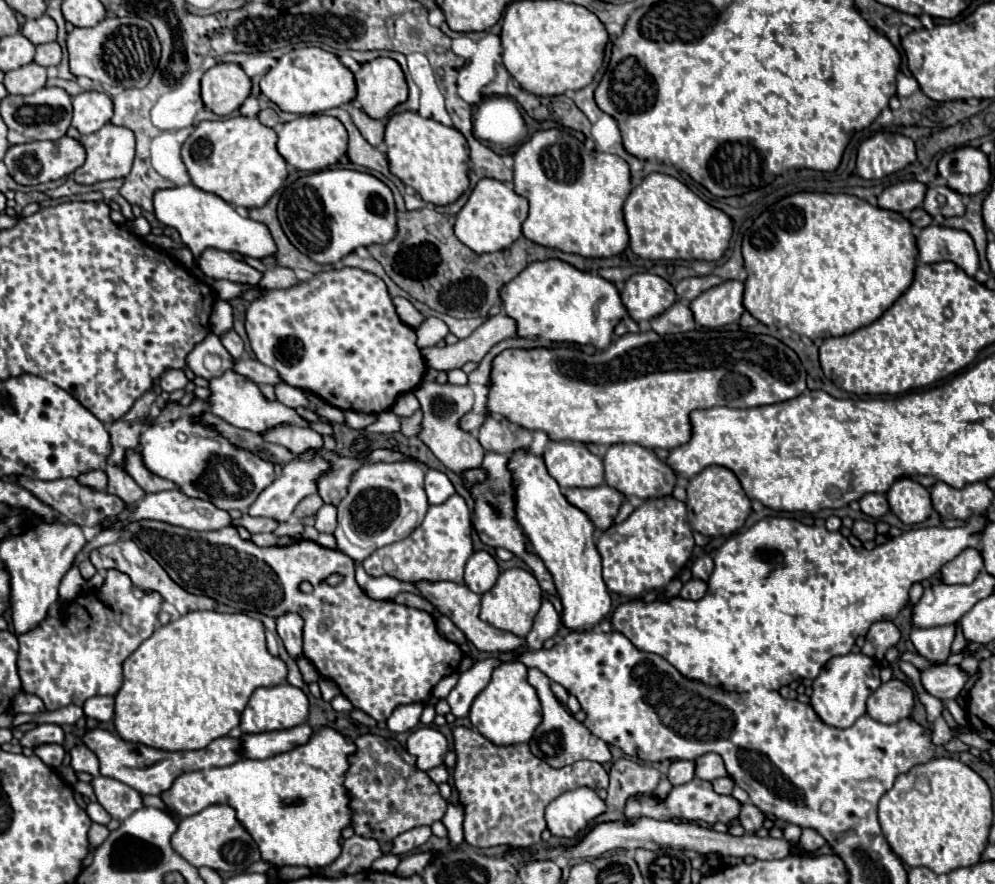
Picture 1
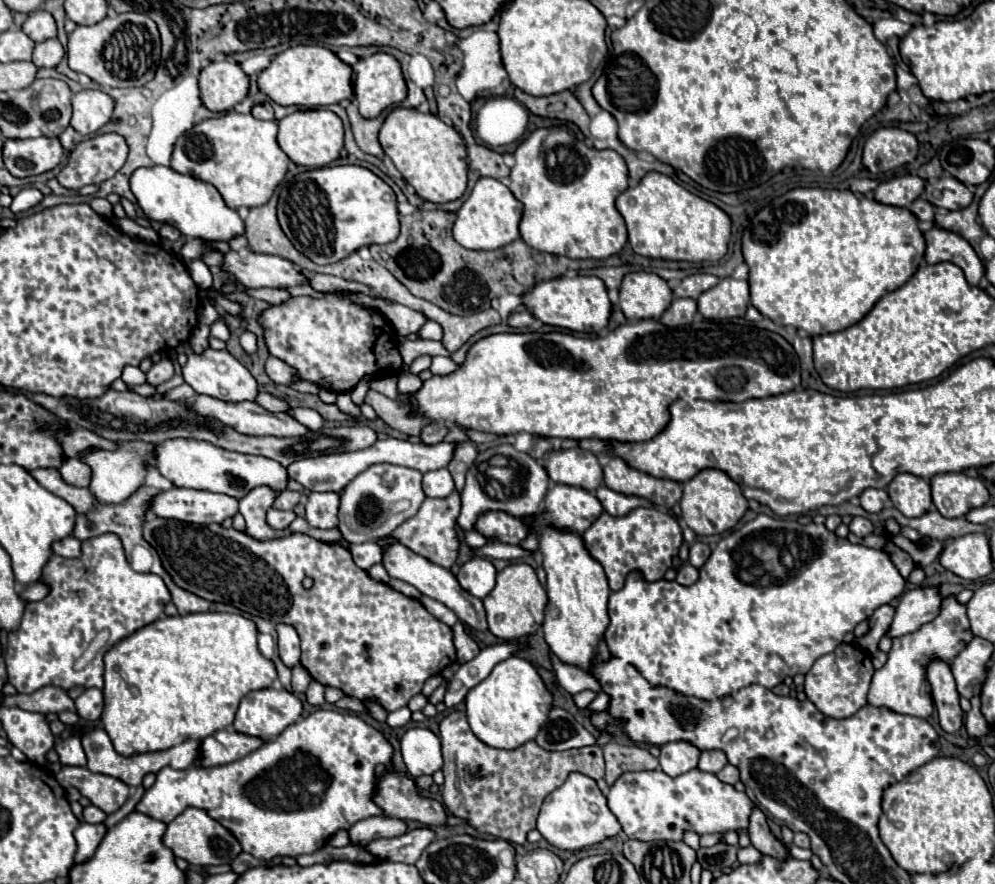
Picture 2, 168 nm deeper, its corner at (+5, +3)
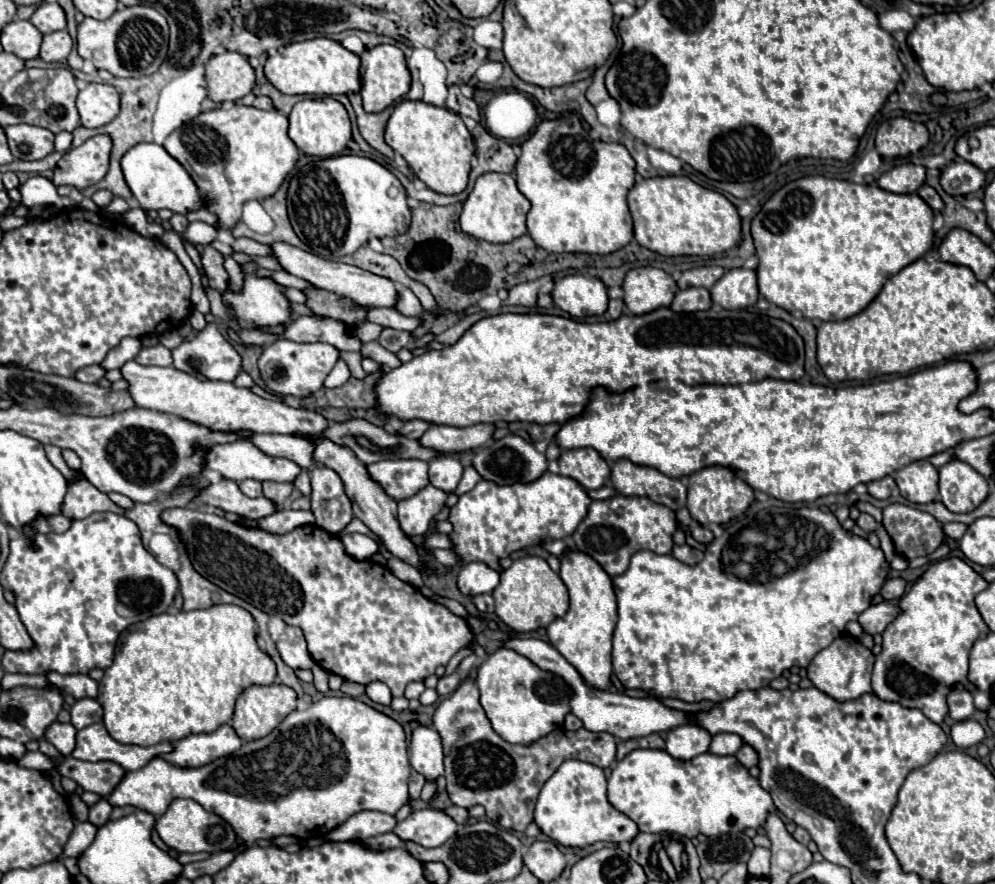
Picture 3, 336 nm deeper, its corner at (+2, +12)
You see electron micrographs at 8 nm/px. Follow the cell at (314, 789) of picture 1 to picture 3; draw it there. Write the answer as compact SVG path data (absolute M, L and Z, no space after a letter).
M324 696L306 710L290 712L268 736L246 742L234 754L218 758L206 766L178 768L164 758L154 758L144 768L126 772L106 800L112 806L130 804L154 816L162 816L172 800L190 798L204 810L224 818L246 844L256 844L258 840L270 840L282 834L302 840L322 838L346 822L352 814L362 810L396 814L398 808L408 800L408 776L410 762L406 734L396 720L356 698Z

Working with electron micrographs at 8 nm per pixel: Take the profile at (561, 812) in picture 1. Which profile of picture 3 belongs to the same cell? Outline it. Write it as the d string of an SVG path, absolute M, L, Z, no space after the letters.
M564 760L546 780L536 802L534 822L550 840L570 848L586 848L594 842L632 842L638 834L638 826L608 802L604 770L580 760Z

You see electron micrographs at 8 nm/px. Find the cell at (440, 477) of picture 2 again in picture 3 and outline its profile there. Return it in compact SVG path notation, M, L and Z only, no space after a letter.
M440 456L436 460L430 460L430 484L444 490L452 492L460 478L462 478L462 464L454 456Z

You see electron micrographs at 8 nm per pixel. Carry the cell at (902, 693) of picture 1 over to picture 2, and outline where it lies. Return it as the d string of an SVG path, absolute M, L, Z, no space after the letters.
M947 597L943 601L941 613L929 625L923 625L917 633L909 633L893 639L893 647L889 651L887 663L873 675L873 681L867 693L869 705L885 707L889 711L903 713L903 715L929 717L933 713L931 689L925 677L925 667L929 663L929 657L941 657L943 661L949 663L961 649L965 649L965 645L971 639L973 639L973 633L969 629L965 605L959 605L955 597Z

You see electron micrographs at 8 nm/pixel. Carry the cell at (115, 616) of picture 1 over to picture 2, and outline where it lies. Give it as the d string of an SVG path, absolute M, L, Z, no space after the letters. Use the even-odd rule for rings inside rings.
M107 533L105 537L93 537L89 541L81 543L83 557L73 561L59 555L53 555L51 561L43 569L43 581L51 585L51 593L37 603L29 603L25 607L25 615L21 619L21 625L9 633L9 645L5 651L5 663L7 663L7 675L9 683L19 693L35 693L41 687L53 685L69 691L71 687L97 687L103 689L103 655L117 645L121 639L133 635L137 629L157 621L163 615L165 605L171 601L169 589L165 587L163 579L153 573L135 573L131 565L125 559L123 545ZM101 629L109 629L109 641L103 649L97 651L95 659L85 669L75 669L75 661L83 655L85 647L95 639L95 635Z

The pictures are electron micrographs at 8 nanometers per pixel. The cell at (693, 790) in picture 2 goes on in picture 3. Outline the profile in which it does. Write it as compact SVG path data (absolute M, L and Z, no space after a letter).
M632 750L616 762L608 778L608 800L616 810L632 818L640 832L672 832L686 838L762 828L768 814L776 812L770 794L736 756L716 756L710 752L692 760L676 760L666 750Z

